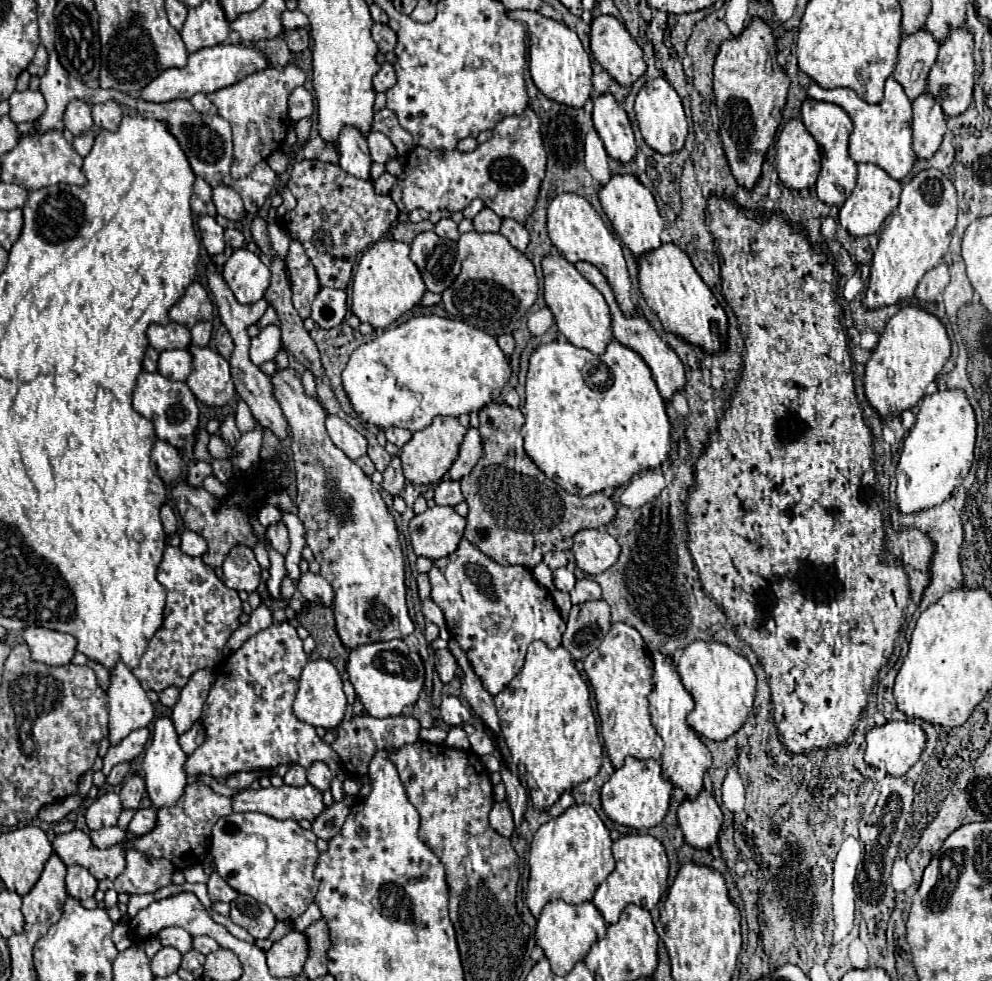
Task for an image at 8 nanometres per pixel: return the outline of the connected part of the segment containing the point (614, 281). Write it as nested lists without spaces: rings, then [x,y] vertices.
[[[563,193],[557,195],[547,209],[547,231],[551,237],[551,243],[555,245],[555,249],[569,261],[569,263],[577,263],[577,261],[587,261],[591,265],[595,265],[605,279],[609,281],[617,305],[623,311],[623,315],[631,317],[635,313],[635,305],[631,301],[631,281],[629,281],[629,273],[627,273],[627,265],[621,253],[621,243],[619,239],[607,229],[605,221],[601,219],[601,215],[591,207],[591,203],[587,199],[583,199],[581,195],[575,193]]]

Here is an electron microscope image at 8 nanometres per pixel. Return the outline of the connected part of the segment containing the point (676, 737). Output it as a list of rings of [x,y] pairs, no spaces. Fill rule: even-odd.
[[[653,655],[653,663],[655,663],[655,673],[653,673],[655,689],[649,695],[649,711],[651,711],[653,727],[657,729],[659,737],[665,743],[663,759],[661,759],[663,777],[671,785],[679,787],[685,793],[685,799],[695,799],[703,789],[703,777],[711,767],[711,753],[705,747],[705,743],[701,743],[701,737],[685,723],[687,715],[693,711],[693,697],[685,691],[673,661],[663,655]]]

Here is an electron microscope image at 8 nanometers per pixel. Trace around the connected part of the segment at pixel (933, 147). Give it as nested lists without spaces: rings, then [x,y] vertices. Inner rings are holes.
[[[923,93],[913,101],[913,151],[917,159],[931,159],[945,135],[945,115],[941,105]]]

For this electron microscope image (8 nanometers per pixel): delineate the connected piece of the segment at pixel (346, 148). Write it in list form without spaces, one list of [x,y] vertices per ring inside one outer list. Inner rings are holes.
[[[345,127],[337,139],[337,151],[339,151],[339,165],[349,175],[359,179],[371,179],[371,155],[365,137],[353,129]]]

